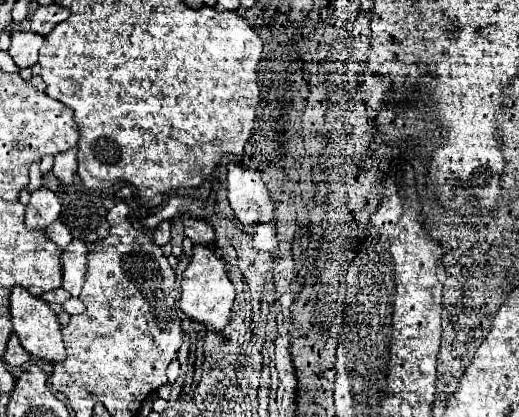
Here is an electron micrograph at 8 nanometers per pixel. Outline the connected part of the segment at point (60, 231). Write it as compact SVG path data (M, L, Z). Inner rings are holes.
M54 221L52 225L48 225L46 231L50 233L50 239L52 239L60 249L66 249L66 247L72 243L70 231L68 231L60 221Z

